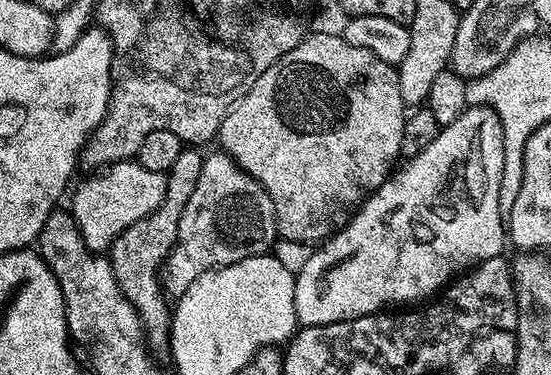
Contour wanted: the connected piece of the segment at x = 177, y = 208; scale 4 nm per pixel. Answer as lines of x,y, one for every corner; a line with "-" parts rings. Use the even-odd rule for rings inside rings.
184,148
177,158
176,164
166,174
166,191
164,200
148,216
136,220
110,245
108,257
110,267
114,273
116,284
120,284
120,292
136,308
136,312
142,321
144,341
151,351
165,351
170,345
170,319
172,306
162,288
160,271
166,258
170,255
170,249
178,240
180,228
180,216
184,214
184,207
196,188
196,180
200,180
200,168
204,157
203,151
198,148

